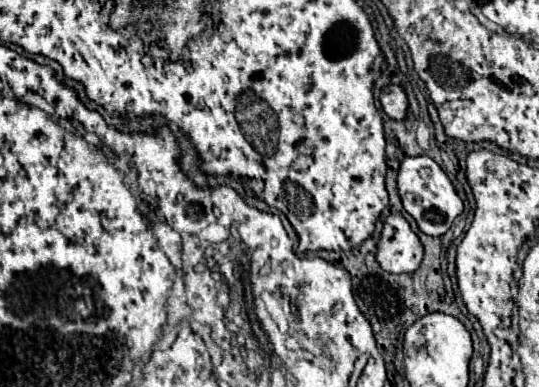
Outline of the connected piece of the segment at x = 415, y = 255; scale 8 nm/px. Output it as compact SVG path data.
M388 216L384 220L376 244L376 260L382 270L390 274L410 274L418 270L422 262L422 244L404 216Z

